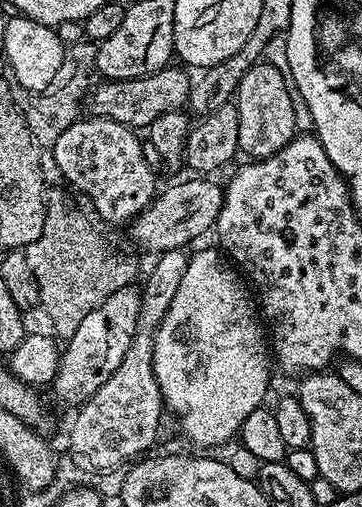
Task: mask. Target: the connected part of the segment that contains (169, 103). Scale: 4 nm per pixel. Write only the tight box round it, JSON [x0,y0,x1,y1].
[90,66,192,130]

